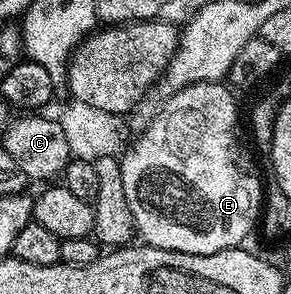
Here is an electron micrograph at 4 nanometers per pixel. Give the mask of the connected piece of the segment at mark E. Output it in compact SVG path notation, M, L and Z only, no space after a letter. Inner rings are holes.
M200 81L195 85L188 85L173 93L161 102L159 111L148 123L146 129L137 134L138 137L130 145L130 150L121 154L122 178L124 179L124 195L128 195L128 207L132 207L132 219L137 236L145 244L155 245L168 251L180 251L192 255L212 255L216 251L233 249L241 246L242 241L249 235L260 221L262 202L264 200L264 185L257 181L250 173L245 173L238 166L238 153L234 150L234 128L238 125L238 105L234 97L225 89L225 84L217 81Z

